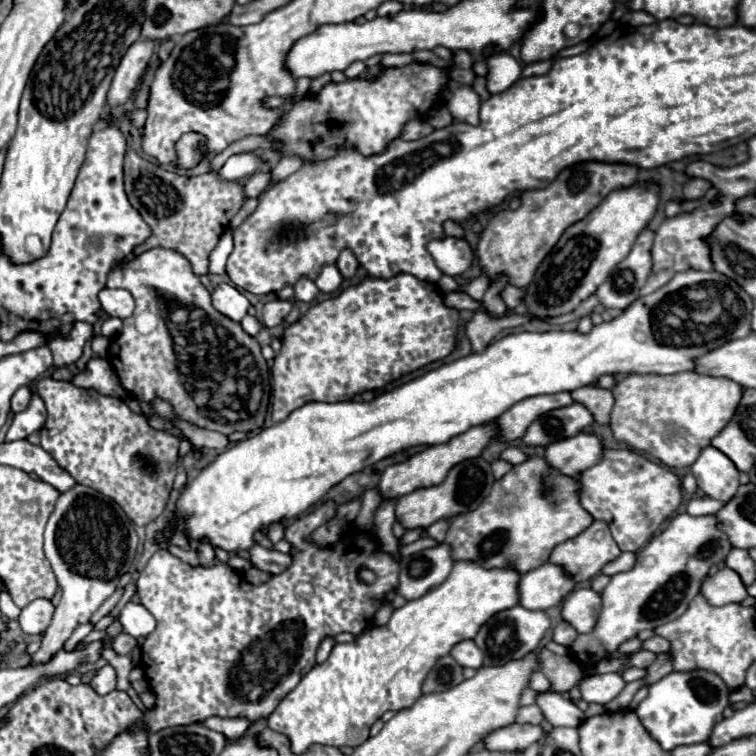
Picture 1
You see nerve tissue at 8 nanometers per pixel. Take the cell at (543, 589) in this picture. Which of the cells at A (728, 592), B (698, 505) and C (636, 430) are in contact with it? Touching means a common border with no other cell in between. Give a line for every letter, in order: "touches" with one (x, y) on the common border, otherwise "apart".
A: apart
B: apart
C: apart

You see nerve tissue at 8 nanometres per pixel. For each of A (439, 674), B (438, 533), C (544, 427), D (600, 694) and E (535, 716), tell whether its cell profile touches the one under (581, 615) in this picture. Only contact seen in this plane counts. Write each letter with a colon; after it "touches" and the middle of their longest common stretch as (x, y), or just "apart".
A: apart
B: apart
C: apart
D: apart
E: apart

